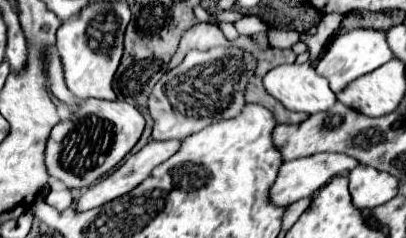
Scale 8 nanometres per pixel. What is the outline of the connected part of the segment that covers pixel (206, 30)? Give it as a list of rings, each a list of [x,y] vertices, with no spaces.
[[[197,22],[193,24],[181,38],[179,42],[179,48],[177,52],[173,54],[171,62],[167,64],[167,70],[179,66],[185,58],[185,54],[193,48],[197,50],[211,50],[211,48],[217,48],[217,46],[231,46],[231,42],[223,36],[221,28],[217,24],[203,24],[203,22]]]

